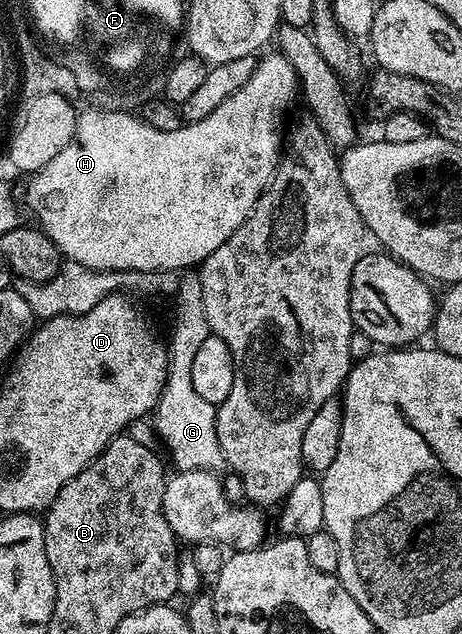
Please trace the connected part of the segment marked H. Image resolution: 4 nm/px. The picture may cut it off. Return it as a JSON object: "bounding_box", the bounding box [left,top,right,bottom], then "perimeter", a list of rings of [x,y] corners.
{"bounding_box":[23,50,299,272],"perimeter":[[[279,50],[272,51],[266,51],[260,57],[262,60],[258,59],[254,63],[251,78],[247,78],[247,82],[243,82],[243,86],[239,86],[239,90],[235,90],[235,94],[231,98],[227,98],[227,102],[223,102],[223,106],[215,106],[215,110],[211,110],[211,114],[207,114],[207,118],[182,123],[181,127],[175,130],[167,130],[166,132],[155,130],[155,126],[151,126],[139,118],[96,115],[92,110],[82,111],[77,117],[75,134],[71,138],[71,142],[67,142],[67,146],[63,146],[63,150],[59,150],[59,154],[55,158],[51,158],[51,162],[47,162],[47,166],[43,166],[26,179],[29,181],[25,184],[23,204],[24,207],[25,204],[29,207],[30,214],[37,219],[34,220],[36,227],[45,232],[47,238],[51,238],[51,242],[55,242],[55,246],[61,251],[61,255],[66,261],[94,268],[97,272],[160,272],[170,270],[169,268],[189,270],[194,266],[200,266],[211,253],[219,250],[219,246],[223,246],[223,242],[227,242],[227,238],[231,238],[231,234],[235,234],[235,230],[239,230],[239,226],[249,216],[255,202],[268,186],[273,172],[277,169],[277,162],[281,158],[283,151],[281,115],[288,110],[289,103],[296,96],[298,99],[299,81],[297,71],[293,69],[288,58]]]}

